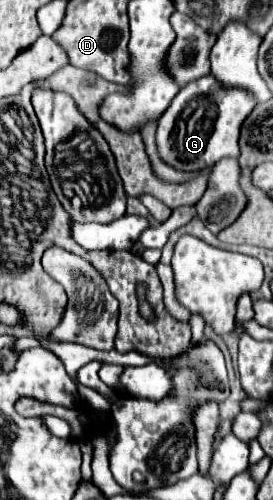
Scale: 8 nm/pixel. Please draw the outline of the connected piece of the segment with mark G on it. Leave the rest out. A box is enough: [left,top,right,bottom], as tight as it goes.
[155,75,255,171]

